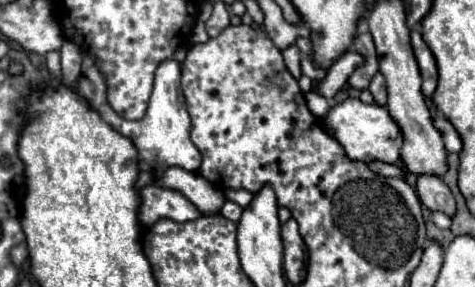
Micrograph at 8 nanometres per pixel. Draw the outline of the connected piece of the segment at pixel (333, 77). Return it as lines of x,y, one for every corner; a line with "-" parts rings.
348,51
348,55
342,55
324,75
322,81
314,83
314,91
326,99
332,99
342,85
348,81
348,77
352,75
352,71
356,67
360,67
360,63
364,63
364,57
356,51

